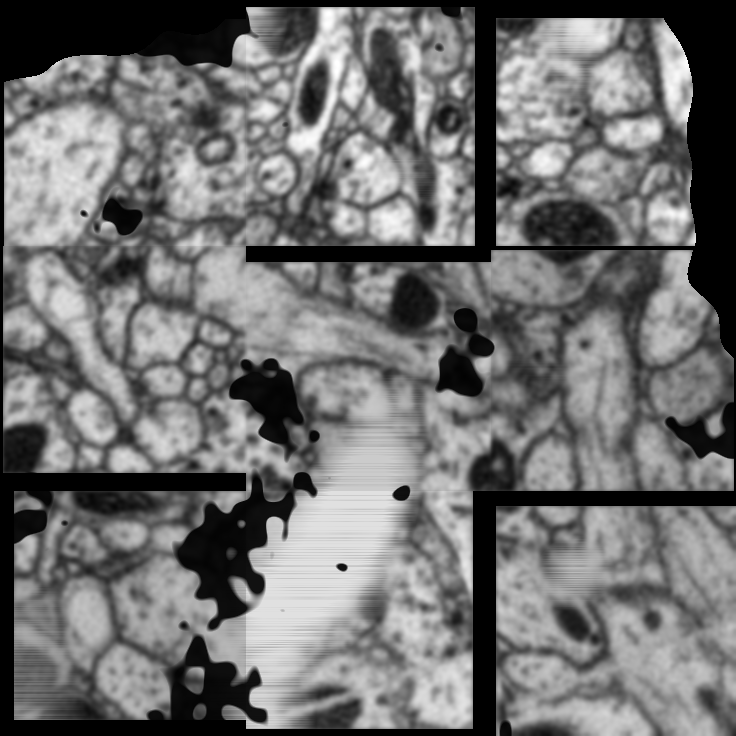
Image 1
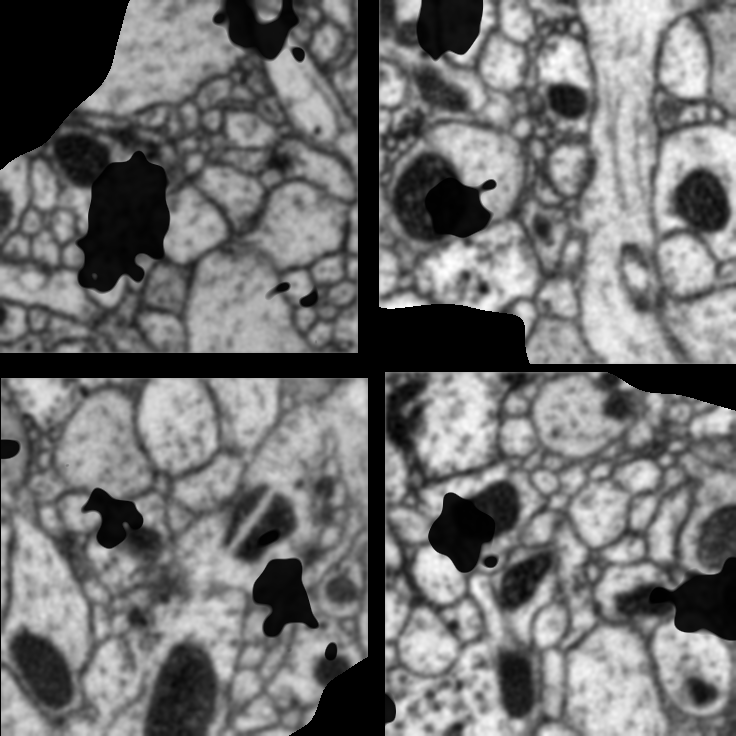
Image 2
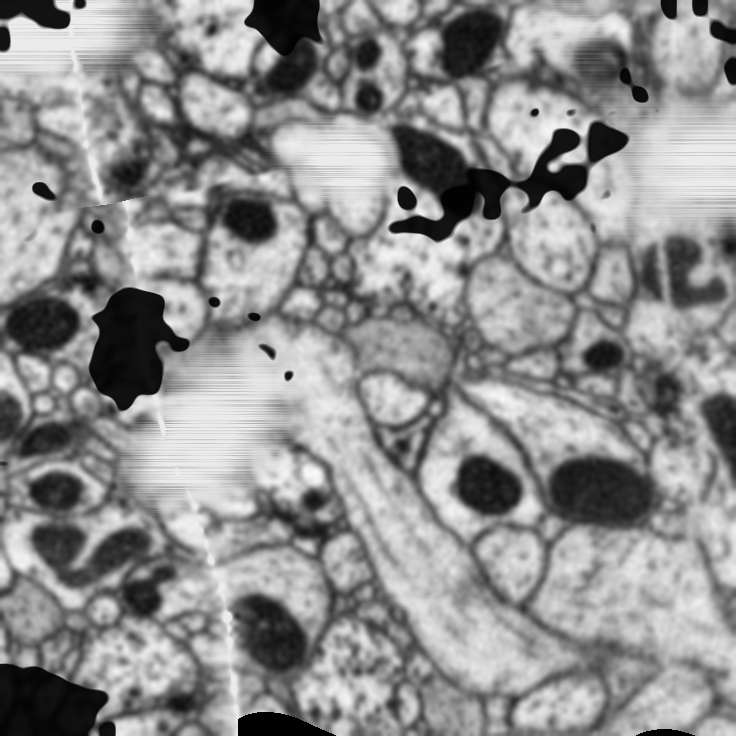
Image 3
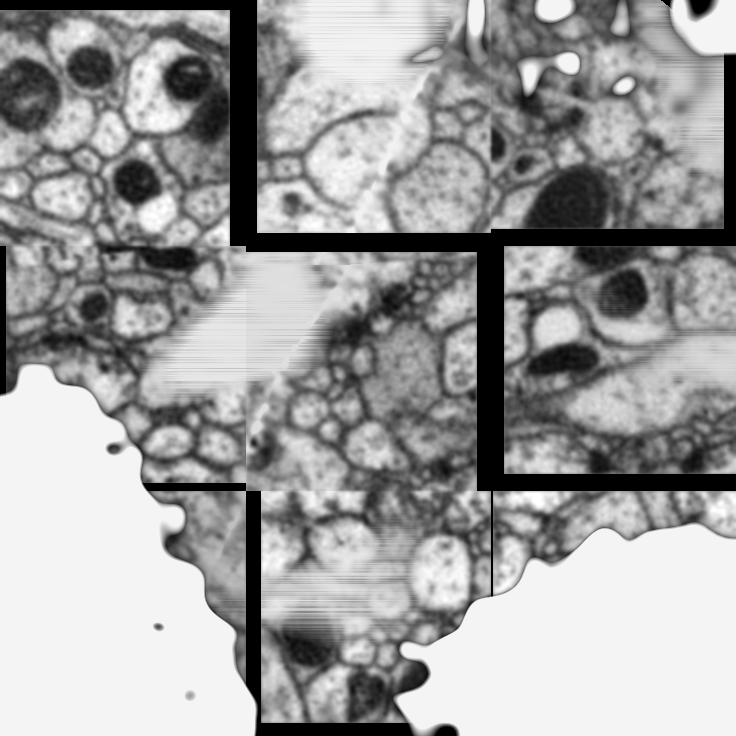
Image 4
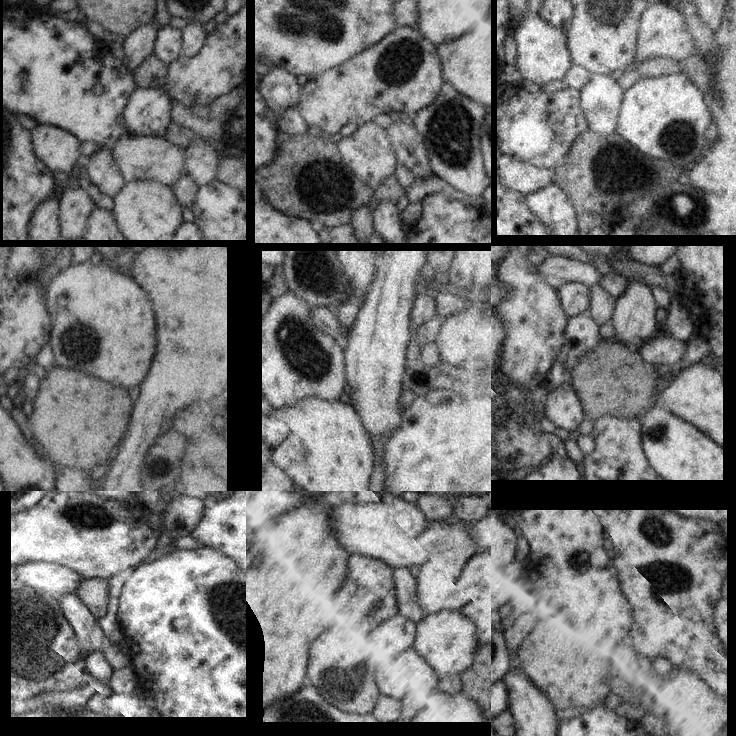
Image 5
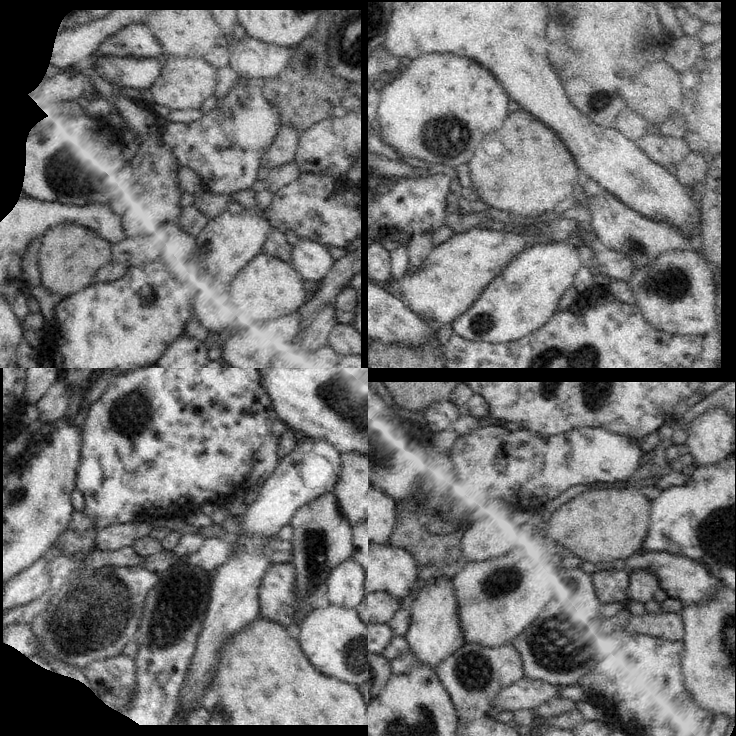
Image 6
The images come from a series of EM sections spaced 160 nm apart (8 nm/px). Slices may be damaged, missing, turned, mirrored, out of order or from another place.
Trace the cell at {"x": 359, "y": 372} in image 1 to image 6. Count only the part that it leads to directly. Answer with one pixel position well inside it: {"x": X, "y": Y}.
{"x": 526, "y": 295}

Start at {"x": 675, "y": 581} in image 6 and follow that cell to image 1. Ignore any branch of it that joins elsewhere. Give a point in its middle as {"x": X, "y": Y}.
{"x": 361, "y": 171}

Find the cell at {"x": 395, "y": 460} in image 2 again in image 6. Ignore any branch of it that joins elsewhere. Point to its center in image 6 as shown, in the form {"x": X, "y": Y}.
{"x": 229, "y": 241}

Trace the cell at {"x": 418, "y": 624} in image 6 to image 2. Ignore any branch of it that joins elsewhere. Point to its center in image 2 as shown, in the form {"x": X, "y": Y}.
{"x": 164, "y": 332}

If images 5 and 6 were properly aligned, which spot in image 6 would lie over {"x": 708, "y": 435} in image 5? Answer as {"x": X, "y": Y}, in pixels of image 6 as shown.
{"x": 497, "y": 281}

